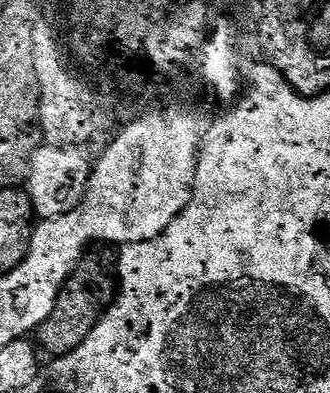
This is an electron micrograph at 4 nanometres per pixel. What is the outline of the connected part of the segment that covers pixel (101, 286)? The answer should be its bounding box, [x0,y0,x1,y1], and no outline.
[36,255,116,358]

